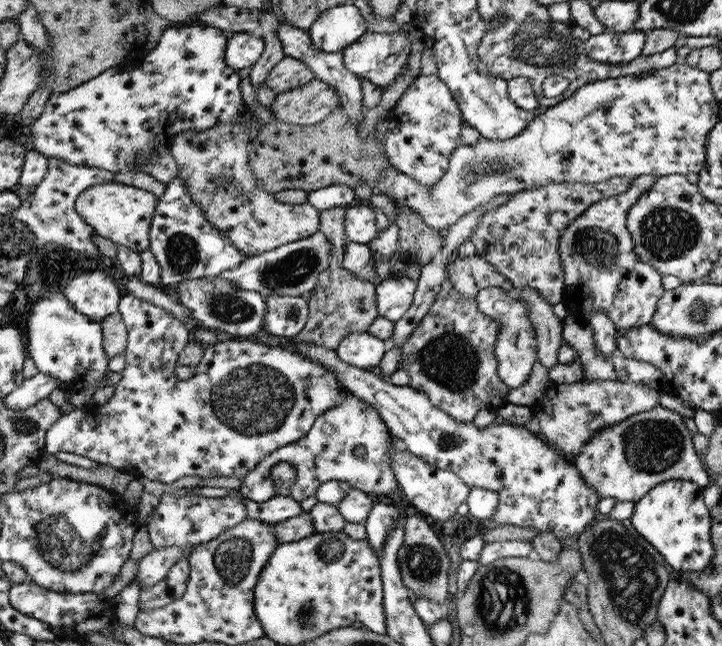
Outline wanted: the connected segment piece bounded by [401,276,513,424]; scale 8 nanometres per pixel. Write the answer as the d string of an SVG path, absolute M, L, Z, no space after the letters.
M446 276L428 313L402 346L401 369L410 376L409 387L423 393L434 407L440 408L455 422L461 424L472 423L478 412L482 410L495 411L504 407L508 395L513 391L500 381L497 374L498 362L494 350L498 334L500 334L498 323L478 309L475 299L456 291L452 281Z

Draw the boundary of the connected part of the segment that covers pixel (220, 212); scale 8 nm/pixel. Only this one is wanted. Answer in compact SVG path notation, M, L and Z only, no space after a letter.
M252 120L222 122L204 132L180 132L169 147L178 164L177 176L186 182L194 202L206 212L206 220L222 230L246 258L309 238L320 231L321 218L318 207L308 202L295 205L276 201L272 191L258 185L249 164L250 129Z

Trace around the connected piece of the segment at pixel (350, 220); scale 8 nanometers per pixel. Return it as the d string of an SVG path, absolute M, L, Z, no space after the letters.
M356 202L345 212L345 235L350 242L368 245L376 238L376 217L369 203Z

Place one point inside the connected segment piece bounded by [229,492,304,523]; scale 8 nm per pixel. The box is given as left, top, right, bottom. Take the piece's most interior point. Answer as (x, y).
(280, 508)

